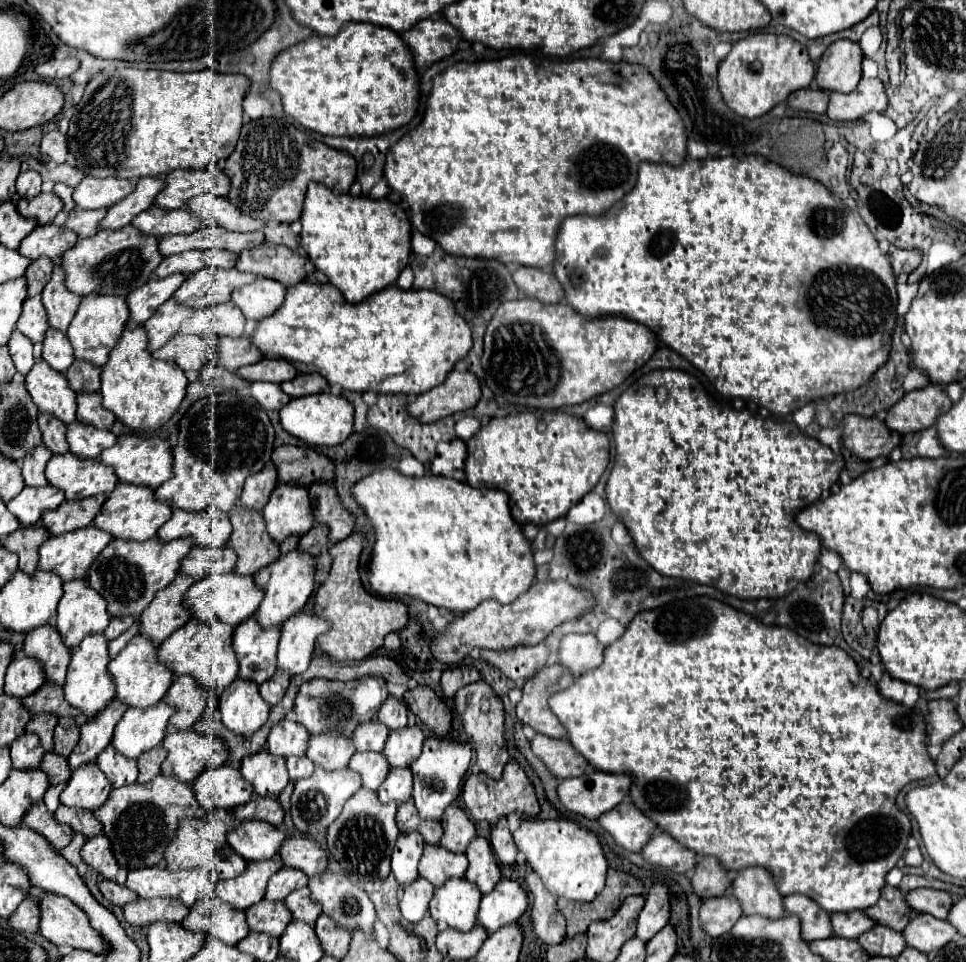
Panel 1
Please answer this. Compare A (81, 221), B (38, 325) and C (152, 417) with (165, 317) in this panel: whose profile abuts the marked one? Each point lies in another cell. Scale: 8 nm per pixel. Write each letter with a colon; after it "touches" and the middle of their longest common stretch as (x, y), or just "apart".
A: apart
B: apart
C: touches (147, 338)

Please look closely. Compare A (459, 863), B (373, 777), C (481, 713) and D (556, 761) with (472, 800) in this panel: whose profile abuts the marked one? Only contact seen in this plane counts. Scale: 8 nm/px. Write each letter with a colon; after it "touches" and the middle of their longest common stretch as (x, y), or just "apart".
A: apart
B: apart
C: touches (501, 773)
D: apart

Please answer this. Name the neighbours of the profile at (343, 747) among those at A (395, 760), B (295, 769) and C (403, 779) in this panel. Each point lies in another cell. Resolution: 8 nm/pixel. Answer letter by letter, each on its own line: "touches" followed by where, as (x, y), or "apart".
A: apart
B: touches (310, 759)
C: apart

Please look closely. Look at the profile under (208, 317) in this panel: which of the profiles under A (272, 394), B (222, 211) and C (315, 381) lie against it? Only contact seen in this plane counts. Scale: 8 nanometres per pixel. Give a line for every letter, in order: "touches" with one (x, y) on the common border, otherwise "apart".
A: apart
B: apart
C: apart

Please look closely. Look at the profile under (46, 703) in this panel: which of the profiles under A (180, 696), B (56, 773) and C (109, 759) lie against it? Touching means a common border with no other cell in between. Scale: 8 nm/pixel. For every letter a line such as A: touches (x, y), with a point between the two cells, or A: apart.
A: apart
B: apart
C: apart

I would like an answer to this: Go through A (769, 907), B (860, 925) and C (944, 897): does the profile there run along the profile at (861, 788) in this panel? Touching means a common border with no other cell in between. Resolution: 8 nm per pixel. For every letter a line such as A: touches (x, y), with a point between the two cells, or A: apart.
A: touches (771, 874)
B: touches (848, 910)
C: apart

